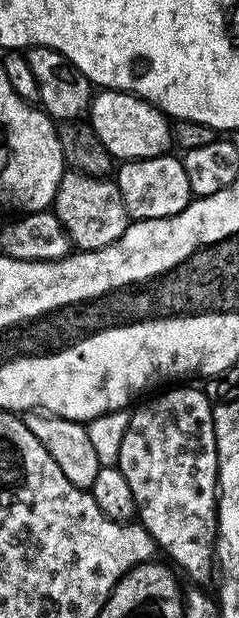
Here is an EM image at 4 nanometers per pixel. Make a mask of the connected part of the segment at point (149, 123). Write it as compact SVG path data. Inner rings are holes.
M99 89L92 99L88 121L111 158L122 162L169 154L172 150L170 145L174 146L176 142L175 131L170 131L171 119L153 102L136 94L129 94L127 90Z

